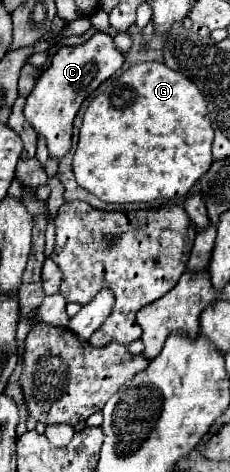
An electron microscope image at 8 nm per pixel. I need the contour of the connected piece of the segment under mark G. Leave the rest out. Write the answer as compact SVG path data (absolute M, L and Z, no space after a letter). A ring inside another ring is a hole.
M141 62L121 74L115 90L91 100L73 156L73 174L81 188L105 202L179 198L209 170L213 134L197 86L165 64Z

